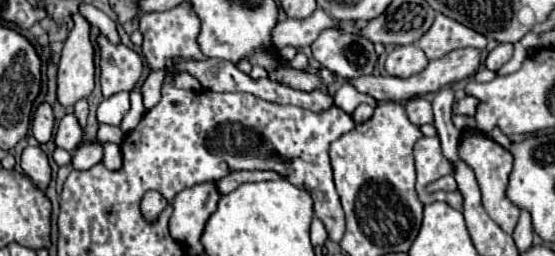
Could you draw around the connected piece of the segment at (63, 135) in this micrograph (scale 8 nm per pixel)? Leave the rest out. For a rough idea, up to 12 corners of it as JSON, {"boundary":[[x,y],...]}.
{"boundary":[[66,114],[56,130],[56,146],[74,152],[82,140],[82,126]]}

